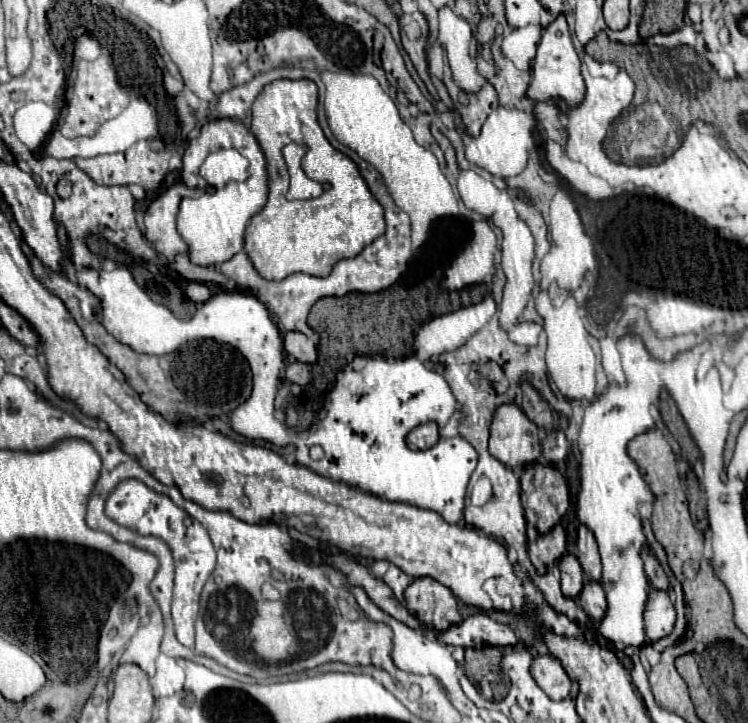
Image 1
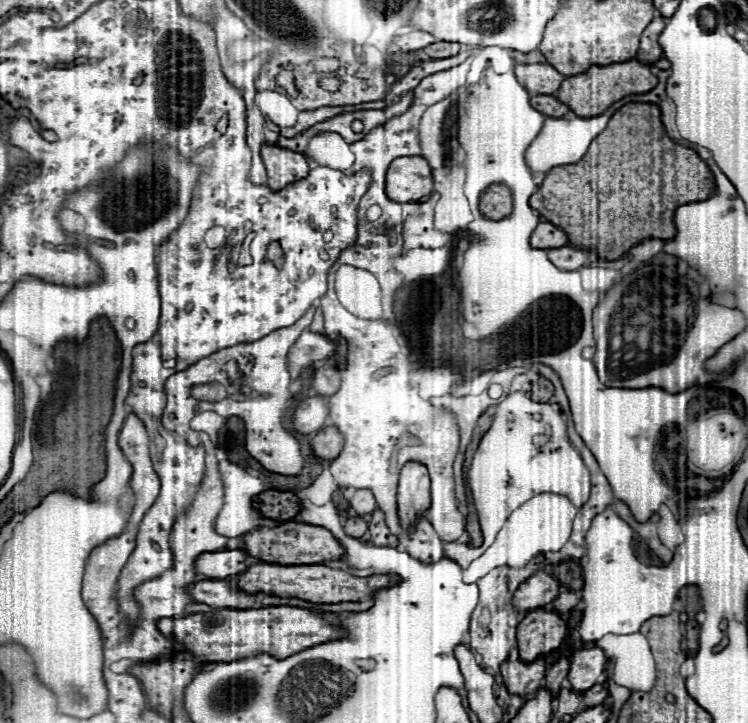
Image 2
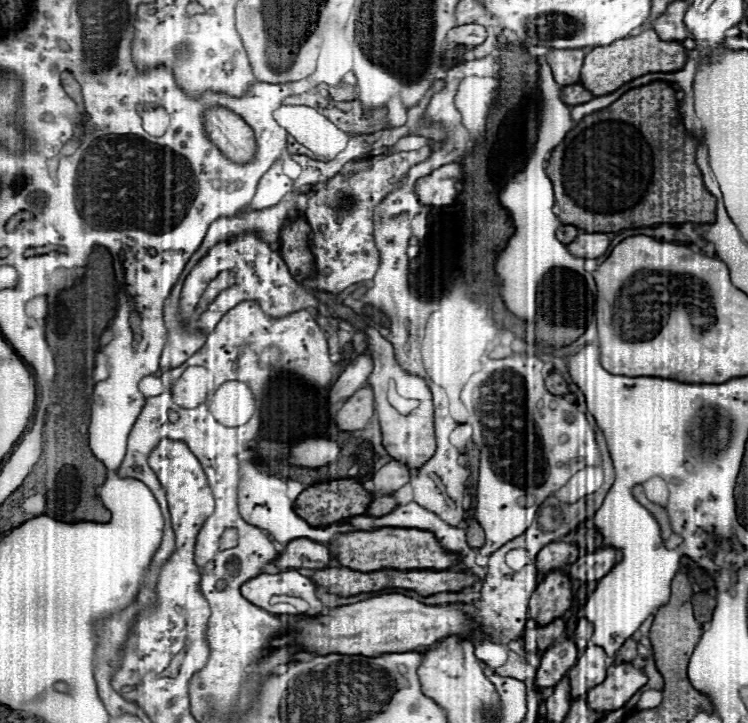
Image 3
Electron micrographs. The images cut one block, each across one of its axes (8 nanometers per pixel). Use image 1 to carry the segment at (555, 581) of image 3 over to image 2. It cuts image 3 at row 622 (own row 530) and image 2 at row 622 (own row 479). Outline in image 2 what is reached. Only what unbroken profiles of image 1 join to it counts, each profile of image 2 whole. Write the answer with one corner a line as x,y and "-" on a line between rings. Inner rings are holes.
538,608
528,612
518,624
518,654
524,662
534,662
536,658
556,650
566,634
566,624
556,612

